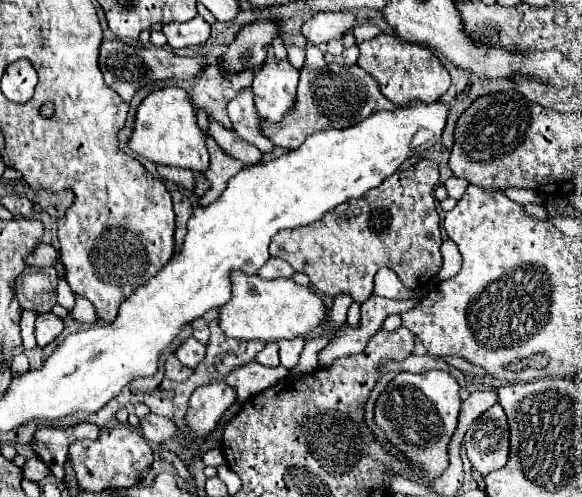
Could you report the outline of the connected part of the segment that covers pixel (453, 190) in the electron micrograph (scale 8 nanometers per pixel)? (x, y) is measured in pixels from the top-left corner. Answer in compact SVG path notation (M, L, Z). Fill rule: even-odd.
M451 176L451 178L445 182L445 188L447 188L447 194L449 194L451 198L459 200L459 198L463 196L463 192L465 192L467 184L469 184L467 180L461 180L461 178L455 178L455 176Z

